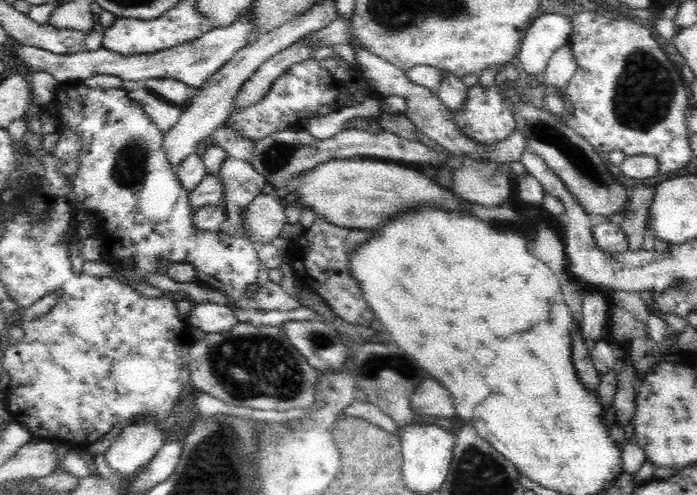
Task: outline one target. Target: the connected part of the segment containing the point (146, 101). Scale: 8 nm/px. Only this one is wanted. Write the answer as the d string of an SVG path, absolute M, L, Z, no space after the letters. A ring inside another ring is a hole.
M124 82L123 84L86 84L90 88L118 88L122 87L126 89L128 96L134 101L142 105L142 110L146 112L146 115L156 124L156 127L165 134L172 128L172 126L178 123L180 116L185 111L184 106L176 106L166 103L165 100L158 98L155 94L152 94L146 87L144 82Z

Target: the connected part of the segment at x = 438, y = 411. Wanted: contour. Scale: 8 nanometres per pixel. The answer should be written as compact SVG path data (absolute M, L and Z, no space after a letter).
M434 376L421 380L410 399L414 414L433 418L450 418L456 415L454 399L440 382L434 380Z

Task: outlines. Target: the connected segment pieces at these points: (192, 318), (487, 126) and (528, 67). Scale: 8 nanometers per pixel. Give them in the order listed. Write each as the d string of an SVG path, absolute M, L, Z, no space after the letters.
M206 301L196 303L189 315L184 318L189 330L198 328L206 333L230 331L234 325L240 323L234 314L235 307L217 302Z
M480 84L477 86L468 87L466 106L462 112L452 112L454 115L454 123L460 125L460 129L464 131L464 135L468 139L480 143L480 145L496 145L502 140L508 139L508 136L517 128L513 110L511 108L508 95L504 95L500 91L497 84L484 88Z
M562 14L535 17L528 24L517 53L522 70L535 79L542 76L553 52L568 44L571 30L571 18Z

